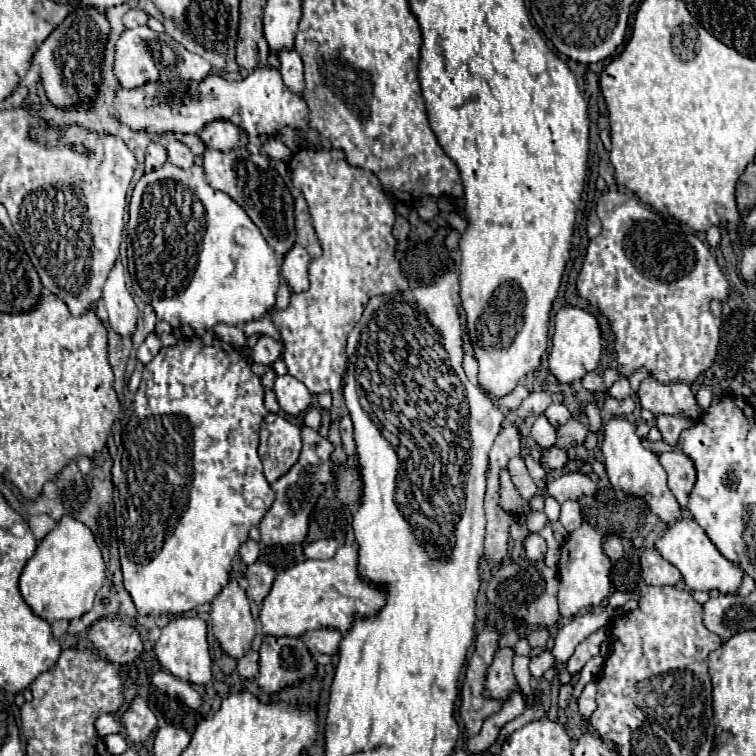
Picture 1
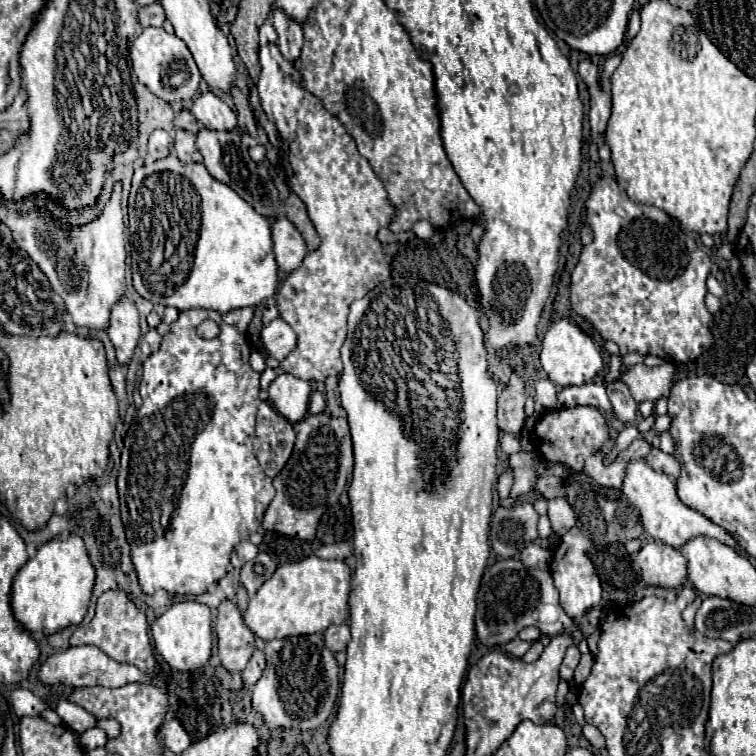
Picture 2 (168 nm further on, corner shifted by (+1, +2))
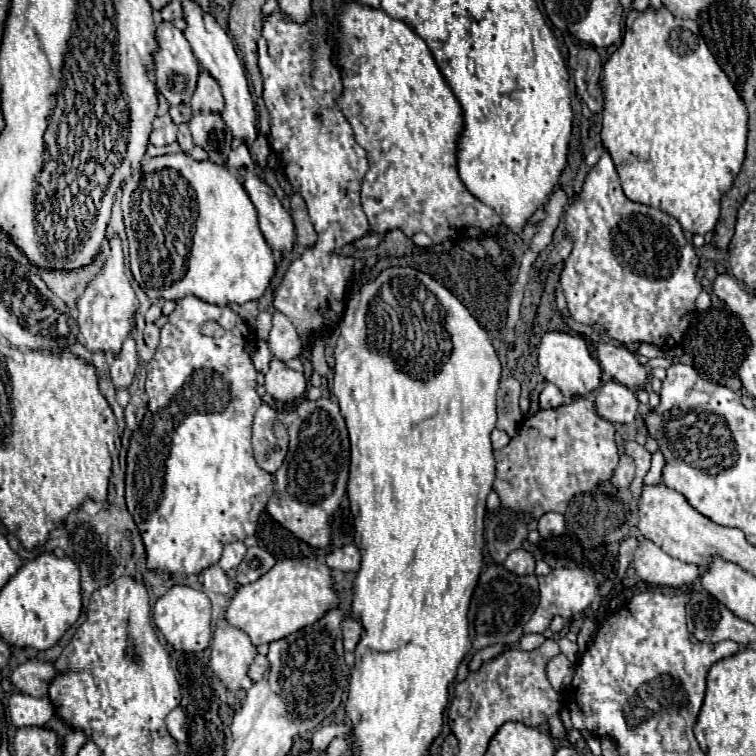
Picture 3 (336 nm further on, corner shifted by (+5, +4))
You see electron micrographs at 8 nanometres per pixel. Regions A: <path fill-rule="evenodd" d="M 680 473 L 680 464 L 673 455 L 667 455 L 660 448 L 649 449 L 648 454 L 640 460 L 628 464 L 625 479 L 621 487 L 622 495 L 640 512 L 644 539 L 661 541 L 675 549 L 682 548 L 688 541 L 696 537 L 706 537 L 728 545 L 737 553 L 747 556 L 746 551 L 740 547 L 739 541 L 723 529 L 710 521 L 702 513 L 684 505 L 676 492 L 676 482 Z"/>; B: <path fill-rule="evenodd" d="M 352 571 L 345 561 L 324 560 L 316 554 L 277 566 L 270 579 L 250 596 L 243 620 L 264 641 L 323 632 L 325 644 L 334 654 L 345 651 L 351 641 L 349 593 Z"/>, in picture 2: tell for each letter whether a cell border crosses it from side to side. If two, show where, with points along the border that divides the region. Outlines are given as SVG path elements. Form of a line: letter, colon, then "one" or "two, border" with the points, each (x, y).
A: two, border (643, 457), (655, 470), (665, 472), (674, 480)
B: two, border (348, 622), (330, 624), (322, 631)

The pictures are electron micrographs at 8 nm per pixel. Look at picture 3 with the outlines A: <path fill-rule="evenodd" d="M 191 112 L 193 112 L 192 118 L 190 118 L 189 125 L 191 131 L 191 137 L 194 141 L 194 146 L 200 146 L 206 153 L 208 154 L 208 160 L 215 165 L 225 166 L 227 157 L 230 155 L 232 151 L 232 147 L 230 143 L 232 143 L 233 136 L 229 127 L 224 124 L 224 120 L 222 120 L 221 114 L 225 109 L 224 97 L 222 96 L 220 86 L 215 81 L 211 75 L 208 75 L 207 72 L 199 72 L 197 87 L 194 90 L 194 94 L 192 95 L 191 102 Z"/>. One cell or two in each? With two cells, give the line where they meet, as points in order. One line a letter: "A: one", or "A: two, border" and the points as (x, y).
A: two, border (193, 114), (197, 111), (211, 111), (220, 114)

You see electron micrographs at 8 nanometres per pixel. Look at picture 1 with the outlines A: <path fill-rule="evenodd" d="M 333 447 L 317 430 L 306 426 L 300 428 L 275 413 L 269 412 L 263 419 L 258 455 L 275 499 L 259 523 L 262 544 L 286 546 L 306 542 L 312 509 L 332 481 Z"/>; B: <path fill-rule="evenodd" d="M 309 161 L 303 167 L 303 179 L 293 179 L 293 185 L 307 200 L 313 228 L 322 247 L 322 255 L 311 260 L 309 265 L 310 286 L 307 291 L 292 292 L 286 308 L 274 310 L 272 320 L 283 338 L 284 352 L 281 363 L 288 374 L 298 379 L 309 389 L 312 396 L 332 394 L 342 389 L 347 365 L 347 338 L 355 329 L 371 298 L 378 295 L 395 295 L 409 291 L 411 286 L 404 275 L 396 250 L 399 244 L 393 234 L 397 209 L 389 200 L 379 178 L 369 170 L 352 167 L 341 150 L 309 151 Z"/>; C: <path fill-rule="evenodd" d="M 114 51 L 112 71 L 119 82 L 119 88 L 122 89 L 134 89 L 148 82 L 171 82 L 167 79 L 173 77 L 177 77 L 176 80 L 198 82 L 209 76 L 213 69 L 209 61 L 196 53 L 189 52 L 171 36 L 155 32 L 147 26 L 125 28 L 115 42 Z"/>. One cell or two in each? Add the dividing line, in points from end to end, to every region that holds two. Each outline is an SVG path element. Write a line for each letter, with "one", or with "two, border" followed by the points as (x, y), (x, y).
A: two, border (301, 428), (301, 448), (297, 460), (286, 472), (270, 484)
B: one
C: one

